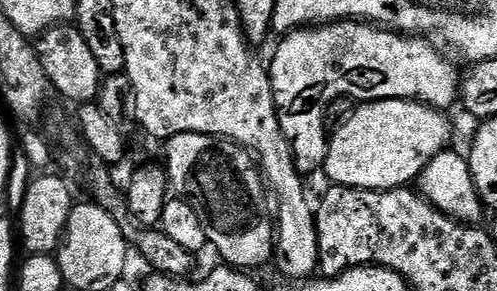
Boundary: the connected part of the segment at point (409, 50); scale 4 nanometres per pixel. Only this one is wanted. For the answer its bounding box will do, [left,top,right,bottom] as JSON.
[268,21,462,173]

